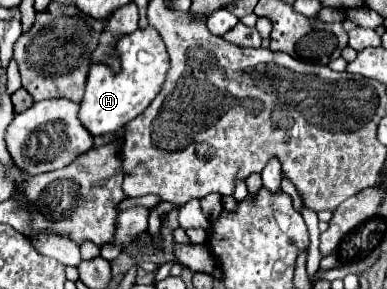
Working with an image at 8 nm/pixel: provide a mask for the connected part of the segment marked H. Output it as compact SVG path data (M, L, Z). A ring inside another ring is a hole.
M147 27L145 31L137 29L135 33L121 37L115 49L123 63L119 73L111 73L107 65L93 65L87 75L87 91L81 101L79 121L93 137L115 133L131 119L141 115L159 93L169 69L169 53L163 45L163 39L153 27Z

